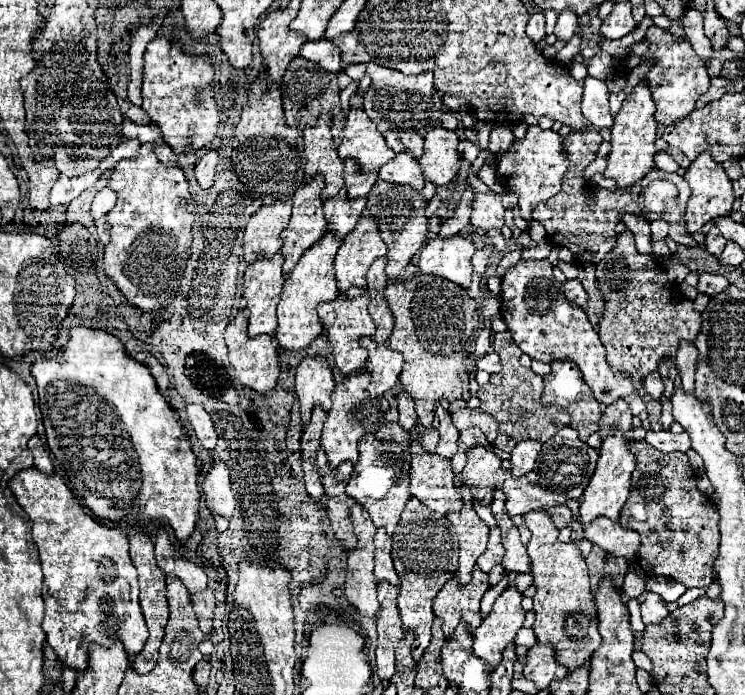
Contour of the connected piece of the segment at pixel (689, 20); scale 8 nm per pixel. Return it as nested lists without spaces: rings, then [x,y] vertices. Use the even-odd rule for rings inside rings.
[[[688,6],[686,12],[684,12],[684,16],[680,18],[680,24],[682,24],[684,34],[688,36],[692,48],[696,50],[696,54],[698,54],[704,62],[708,62],[712,48],[710,48],[710,40],[706,40],[706,34],[704,34],[702,14],[700,14],[694,6]]]

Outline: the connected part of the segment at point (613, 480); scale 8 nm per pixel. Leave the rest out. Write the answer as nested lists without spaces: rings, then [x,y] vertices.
[[[614,432],[606,436],[598,450],[598,464],[596,464],[594,476],[590,478],[582,496],[582,504],[580,504],[582,526],[588,526],[598,516],[606,516],[614,522],[620,520],[620,510],[626,504],[628,494],[630,494],[630,476],[634,472],[634,466],[636,466],[636,460],[634,460],[634,454],[628,450],[628,440],[624,438],[624,434]]]

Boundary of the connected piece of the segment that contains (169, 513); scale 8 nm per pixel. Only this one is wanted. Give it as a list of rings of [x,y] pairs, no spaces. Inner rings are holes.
[[[76,326],[70,332],[68,344],[62,348],[62,354],[50,360],[36,360],[32,376],[38,384],[40,410],[56,474],[64,478],[78,498],[82,498],[84,506],[100,520],[112,524],[140,528],[138,520],[158,520],[160,524],[170,526],[180,542],[186,542],[200,516],[196,456],[176,414],[158,392],[150,370],[132,360],[124,352],[122,342],[112,334]]]

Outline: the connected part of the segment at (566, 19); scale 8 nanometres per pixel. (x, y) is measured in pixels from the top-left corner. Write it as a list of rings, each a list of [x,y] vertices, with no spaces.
[[[562,12],[562,14],[558,16],[554,34],[556,34],[558,40],[570,42],[570,38],[572,38],[574,32],[576,32],[576,26],[578,26],[578,16],[572,14],[572,12]]]

